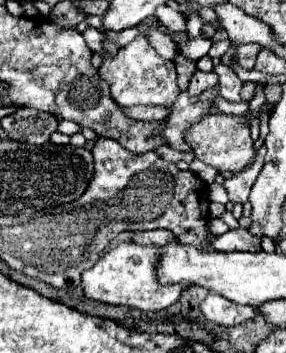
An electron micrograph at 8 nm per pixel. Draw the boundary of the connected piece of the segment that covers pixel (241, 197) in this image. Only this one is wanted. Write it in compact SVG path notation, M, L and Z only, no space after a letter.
M264 148L258 150L258 156L256 160L235 176L225 179L223 186L227 191L228 198L233 204L245 204L248 202L248 194L250 194L250 188L256 180L256 176L260 174L262 170L262 164L264 164Z

